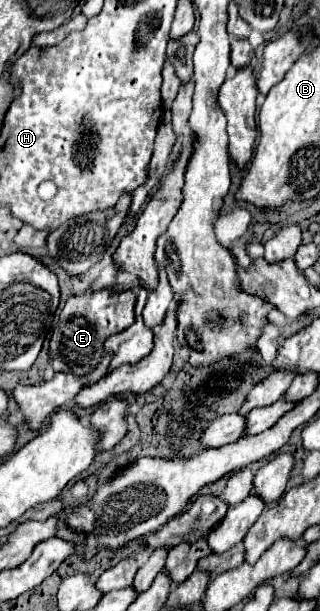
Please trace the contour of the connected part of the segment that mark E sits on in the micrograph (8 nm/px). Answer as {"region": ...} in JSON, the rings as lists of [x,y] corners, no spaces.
{"region":[[[105,287],[99,291],[89,291],[85,295],[69,297],[49,339],[49,355],[53,369],[73,375],[91,373],[103,357],[105,339],[113,333],[127,329],[135,321],[135,301],[135,291],[117,291],[115,287]]]}

